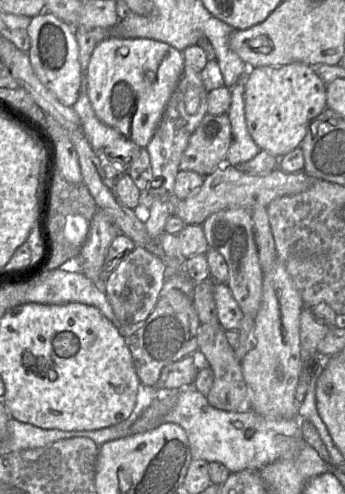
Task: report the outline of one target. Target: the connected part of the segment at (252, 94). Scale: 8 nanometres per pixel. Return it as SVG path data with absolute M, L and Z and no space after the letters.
M303 63L249 68L245 77L245 118L250 136L262 151L281 158L301 143L309 123L327 107L327 85L314 67Z

